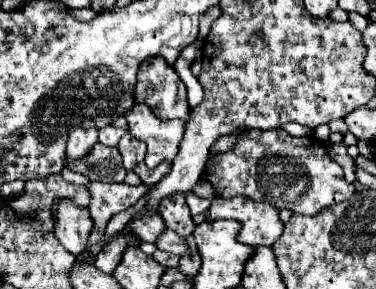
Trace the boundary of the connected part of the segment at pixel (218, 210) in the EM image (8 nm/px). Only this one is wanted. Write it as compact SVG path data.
M236 196L236 200L224 200L214 198L212 206L208 210L212 220L230 218L238 220L242 224L236 240L248 246L272 246L280 234L282 234L282 222L278 218L278 210L272 208L272 204L244 200Z

